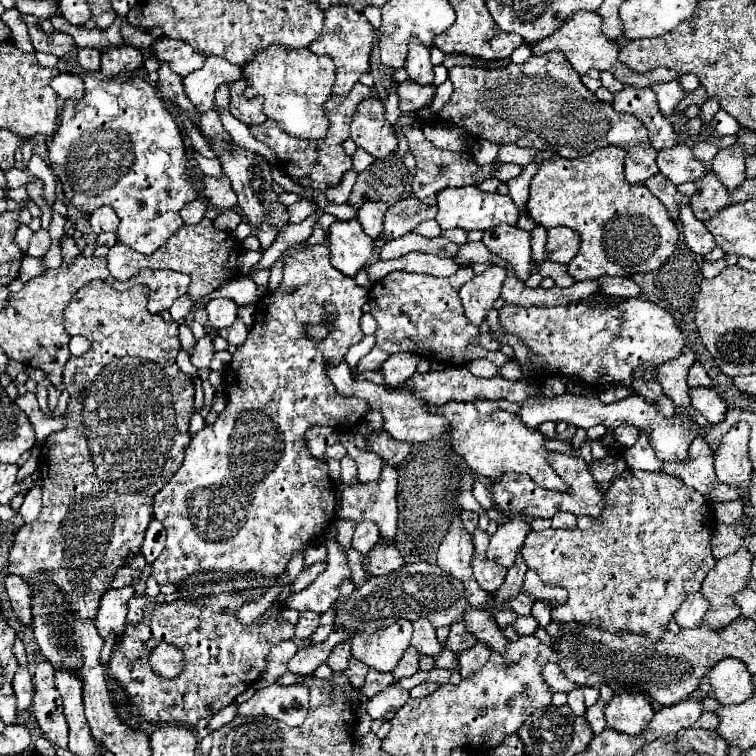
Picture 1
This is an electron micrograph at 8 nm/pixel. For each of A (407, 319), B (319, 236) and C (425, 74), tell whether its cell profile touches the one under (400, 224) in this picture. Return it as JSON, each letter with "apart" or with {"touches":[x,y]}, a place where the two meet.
{"A":"apart","B":"apart","C":"apart"}

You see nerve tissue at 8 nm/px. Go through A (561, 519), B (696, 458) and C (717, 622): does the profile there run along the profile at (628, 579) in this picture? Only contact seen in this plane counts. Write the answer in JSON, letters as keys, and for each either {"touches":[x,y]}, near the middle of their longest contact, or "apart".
{"A":{"touches":[563,528]},"B":{"touches":[689,486]},"C":{"touches":[706,574]}}

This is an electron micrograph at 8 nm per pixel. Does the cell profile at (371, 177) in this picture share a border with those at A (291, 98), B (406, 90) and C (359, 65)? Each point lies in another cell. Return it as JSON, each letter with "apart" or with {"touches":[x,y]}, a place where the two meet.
{"A":"apart","B":"apart","C":"apart"}

